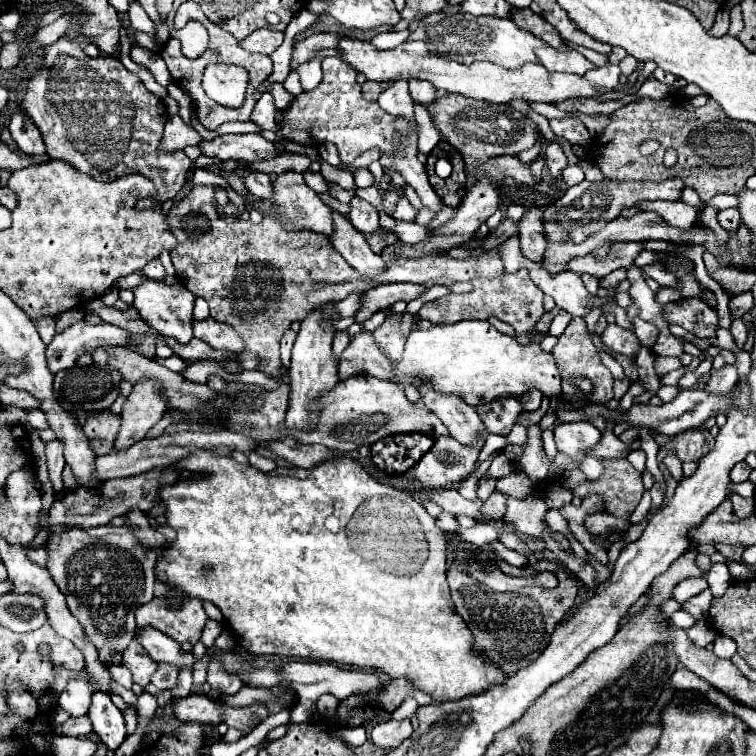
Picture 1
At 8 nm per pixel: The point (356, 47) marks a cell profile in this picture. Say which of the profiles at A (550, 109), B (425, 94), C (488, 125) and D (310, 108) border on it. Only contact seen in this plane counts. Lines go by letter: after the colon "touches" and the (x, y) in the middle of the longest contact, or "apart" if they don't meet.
A: touches (541, 101)
B: touches (425, 80)
C: touches (473, 98)
D: touches (347, 64)

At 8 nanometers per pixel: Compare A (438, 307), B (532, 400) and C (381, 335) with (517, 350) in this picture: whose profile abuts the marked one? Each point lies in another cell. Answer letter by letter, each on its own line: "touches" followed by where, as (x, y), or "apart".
A: touches (524, 343)
B: touches (533, 389)
C: touches (385, 353)

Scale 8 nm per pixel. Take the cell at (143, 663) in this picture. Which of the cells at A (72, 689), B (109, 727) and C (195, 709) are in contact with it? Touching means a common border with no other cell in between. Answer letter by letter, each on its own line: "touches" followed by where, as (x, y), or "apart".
A: apart
B: apart
C: apart

